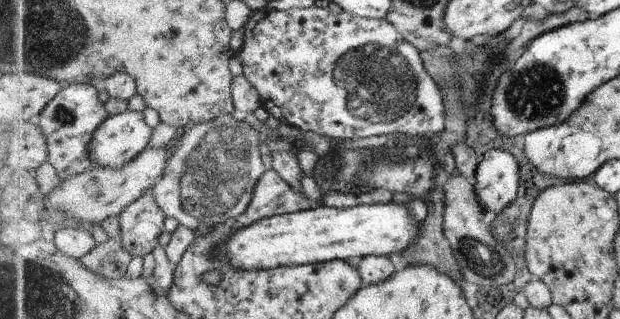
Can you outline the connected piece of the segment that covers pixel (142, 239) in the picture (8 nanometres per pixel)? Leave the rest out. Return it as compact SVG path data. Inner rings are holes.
M154 189L147 190L120 215L123 243L135 257L153 254L165 231L168 215L159 205Z

